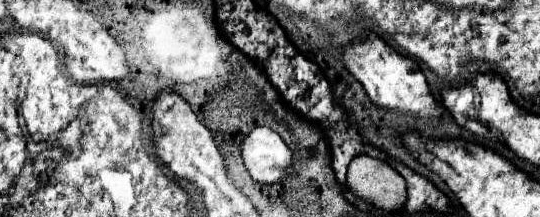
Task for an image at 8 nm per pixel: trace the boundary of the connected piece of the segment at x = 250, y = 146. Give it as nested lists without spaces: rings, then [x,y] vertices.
[[[255,127],[243,139],[241,157],[247,173],[257,183],[277,183],[281,173],[293,163],[291,149],[267,127]]]

